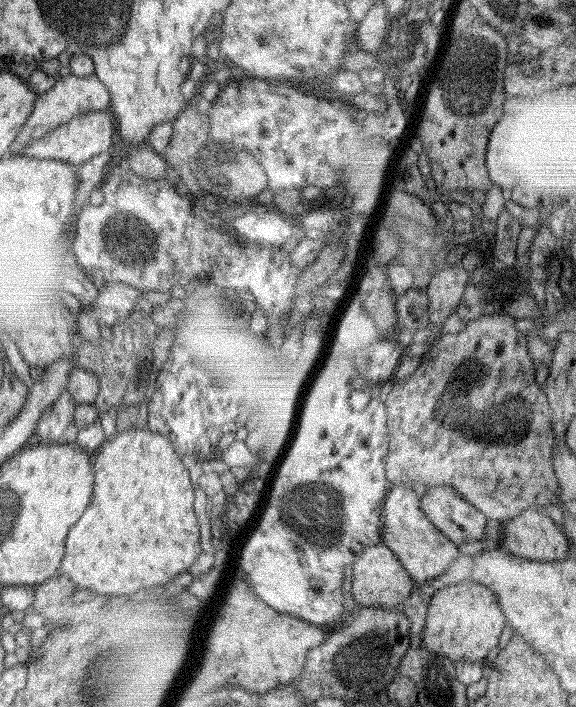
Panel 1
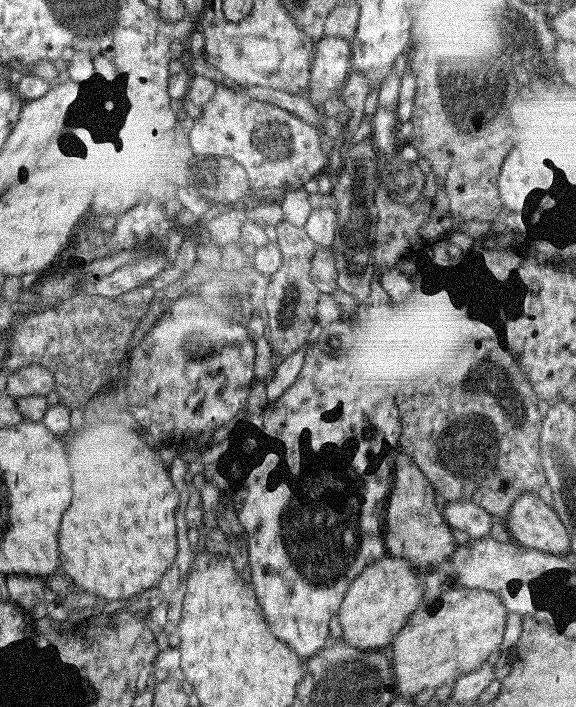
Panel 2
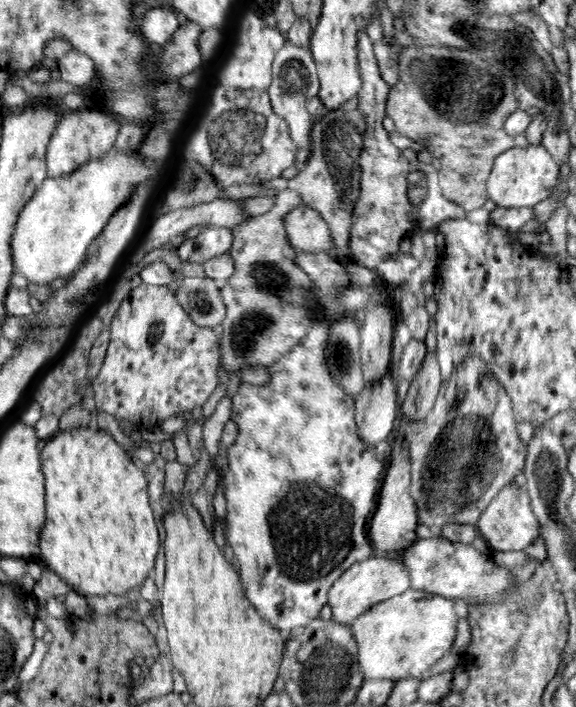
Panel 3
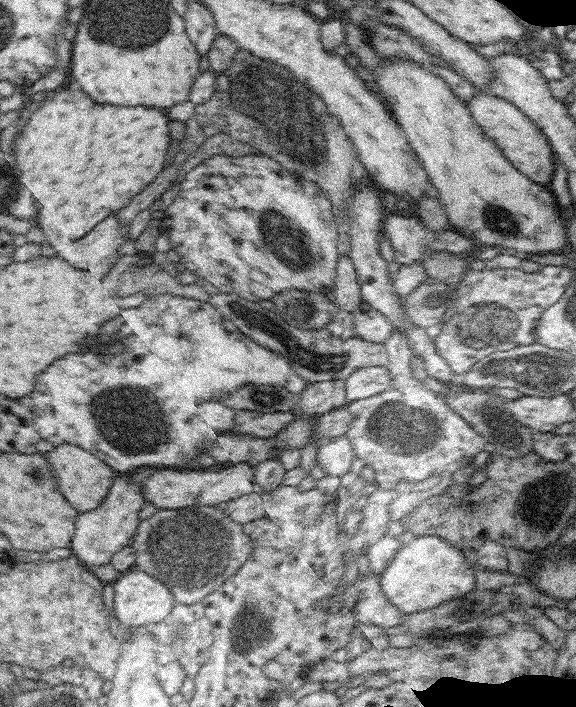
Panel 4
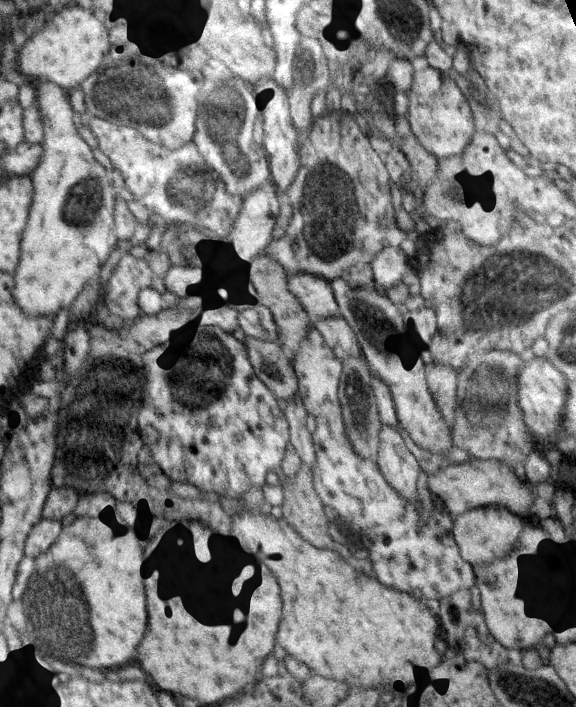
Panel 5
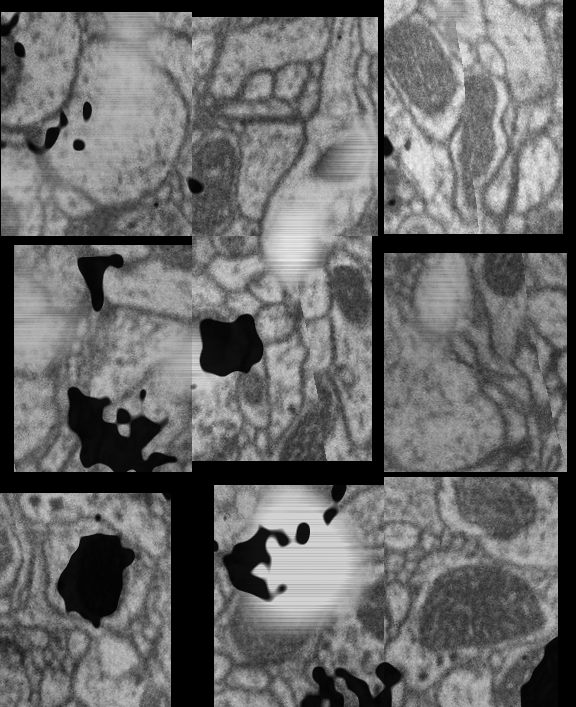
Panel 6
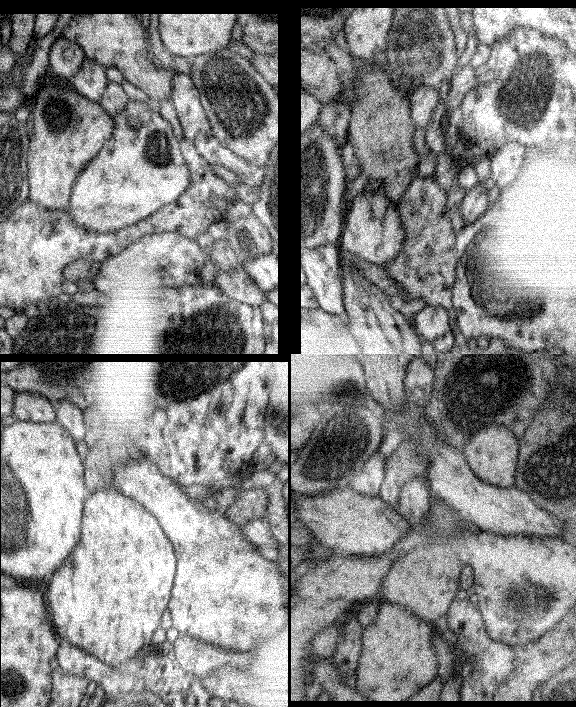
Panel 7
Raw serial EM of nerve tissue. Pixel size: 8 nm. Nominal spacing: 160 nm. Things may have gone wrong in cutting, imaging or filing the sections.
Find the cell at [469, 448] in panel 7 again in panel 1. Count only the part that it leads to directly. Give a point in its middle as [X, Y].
[533, 537]

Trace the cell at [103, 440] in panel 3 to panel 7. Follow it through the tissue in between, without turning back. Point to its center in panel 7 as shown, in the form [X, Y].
[117, 593]

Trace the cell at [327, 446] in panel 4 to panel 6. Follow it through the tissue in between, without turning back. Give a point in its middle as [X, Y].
[400, 538]

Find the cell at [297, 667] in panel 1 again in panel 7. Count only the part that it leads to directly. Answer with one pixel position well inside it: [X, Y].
[222, 593]

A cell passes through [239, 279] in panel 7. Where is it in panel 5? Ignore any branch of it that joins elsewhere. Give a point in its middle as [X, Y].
[98, 442]

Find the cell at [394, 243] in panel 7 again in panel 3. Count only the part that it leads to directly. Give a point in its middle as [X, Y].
[347, 7]

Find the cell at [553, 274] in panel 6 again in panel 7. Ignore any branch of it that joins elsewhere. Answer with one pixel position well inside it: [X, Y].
[368, 483]

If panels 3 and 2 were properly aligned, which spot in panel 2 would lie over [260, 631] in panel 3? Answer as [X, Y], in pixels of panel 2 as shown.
[275, 639]

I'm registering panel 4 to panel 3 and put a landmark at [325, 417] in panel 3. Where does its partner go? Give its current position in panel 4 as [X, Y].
[234, 380]

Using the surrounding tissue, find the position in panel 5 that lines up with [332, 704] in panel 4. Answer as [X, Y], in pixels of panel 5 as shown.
[561, 170]

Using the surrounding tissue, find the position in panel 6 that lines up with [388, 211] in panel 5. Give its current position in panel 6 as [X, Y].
[416, 491]

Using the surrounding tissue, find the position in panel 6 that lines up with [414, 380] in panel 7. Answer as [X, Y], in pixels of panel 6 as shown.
[389, 605]

